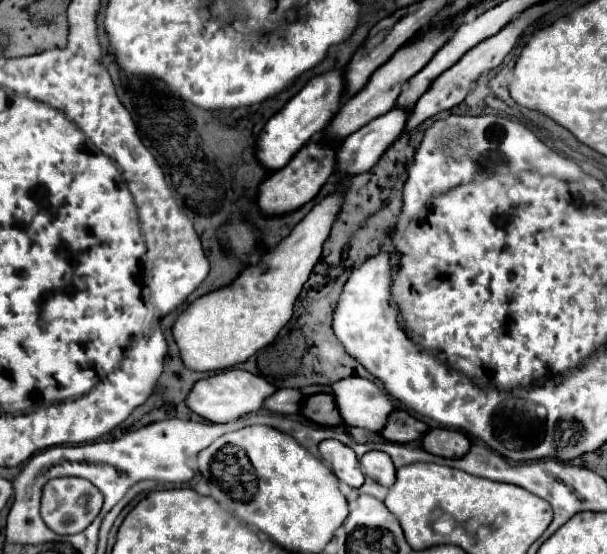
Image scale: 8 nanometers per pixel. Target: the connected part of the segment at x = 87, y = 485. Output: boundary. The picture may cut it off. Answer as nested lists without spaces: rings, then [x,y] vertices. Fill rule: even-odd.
[[[56,478],[56,480],[50,480],[46,484],[44,496],[42,496],[42,518],[52,532],[62,534],[62,536],[86,530],[86,526],[90,526],[92,520],[100,514],[100,508],[102,508],[100,490],[84,478]]]

